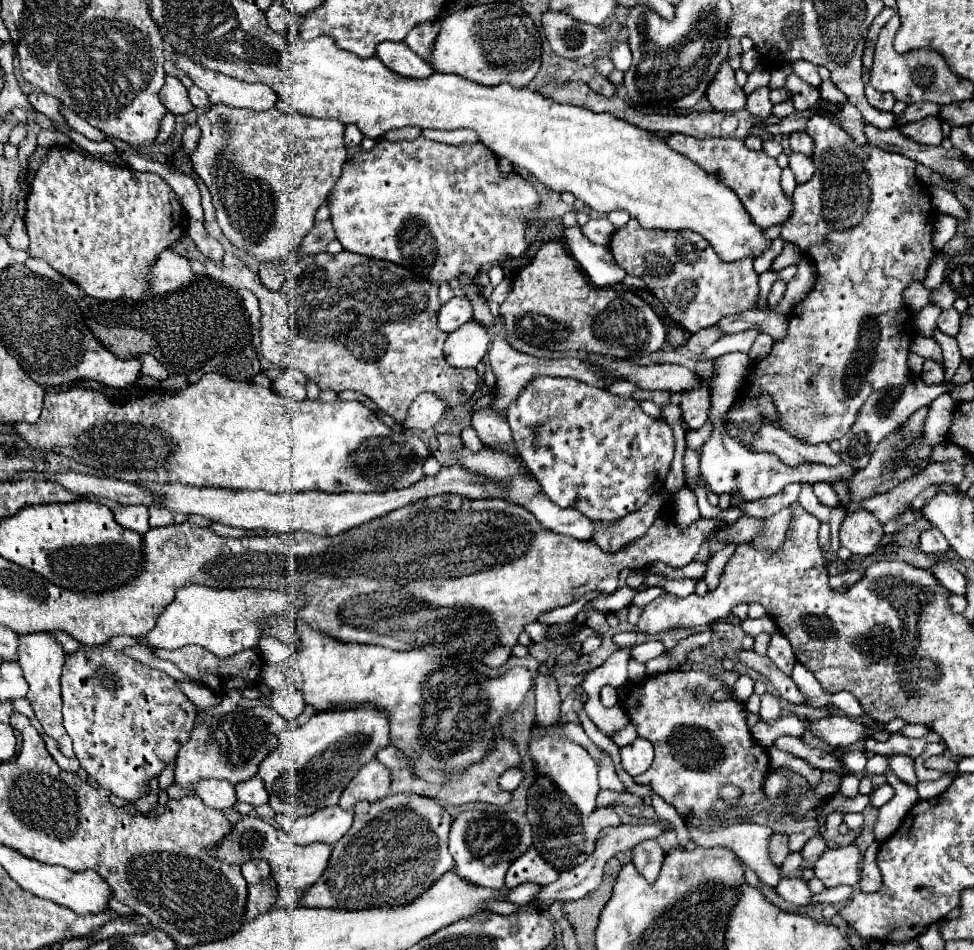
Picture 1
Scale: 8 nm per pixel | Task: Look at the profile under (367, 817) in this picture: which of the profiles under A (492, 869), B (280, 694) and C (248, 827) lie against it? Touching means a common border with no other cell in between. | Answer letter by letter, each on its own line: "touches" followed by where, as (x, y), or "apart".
A: touches (448, 846)
B: apart
C: touches (323, 871)

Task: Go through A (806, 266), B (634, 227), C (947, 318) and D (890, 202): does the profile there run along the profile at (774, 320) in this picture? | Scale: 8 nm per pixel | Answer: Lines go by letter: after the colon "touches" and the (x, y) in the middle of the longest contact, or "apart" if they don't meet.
A: touches (778, 312)
B: touches (736, 313)
C: apart
D: touches (786, 328)

